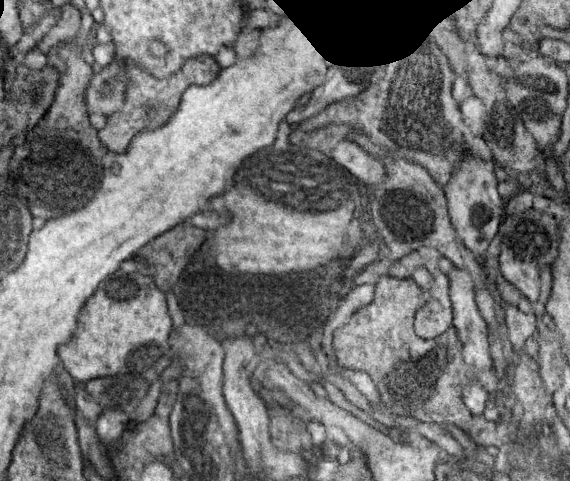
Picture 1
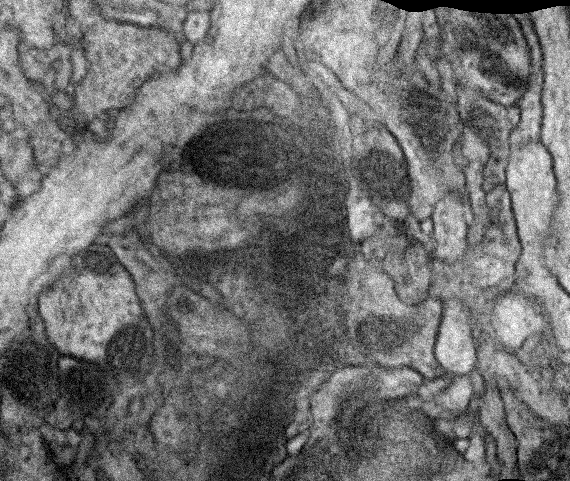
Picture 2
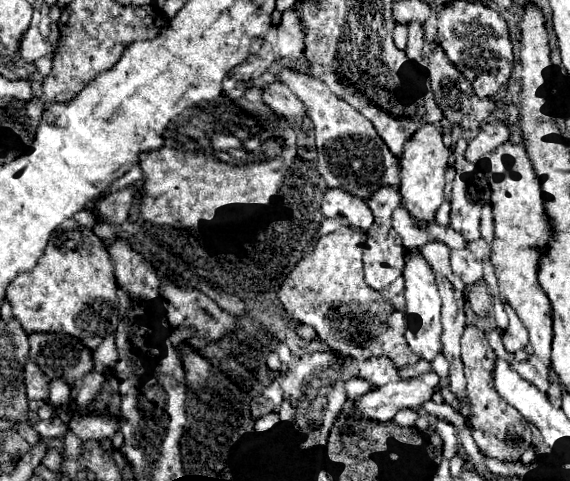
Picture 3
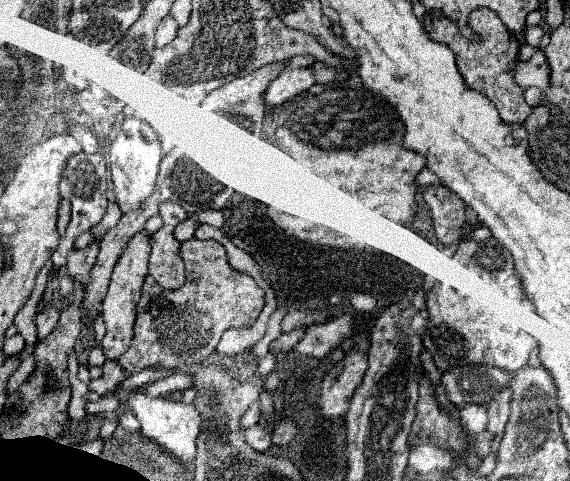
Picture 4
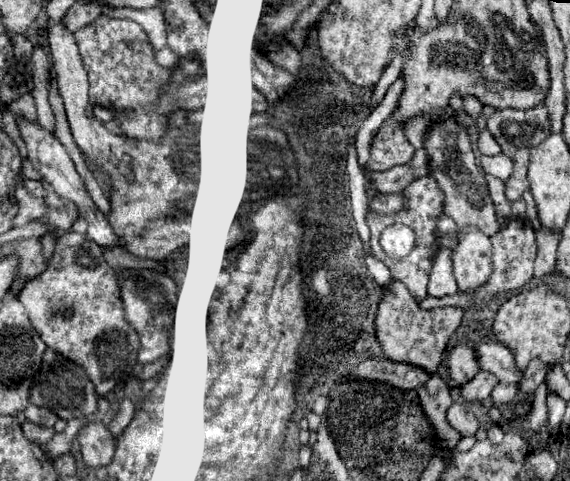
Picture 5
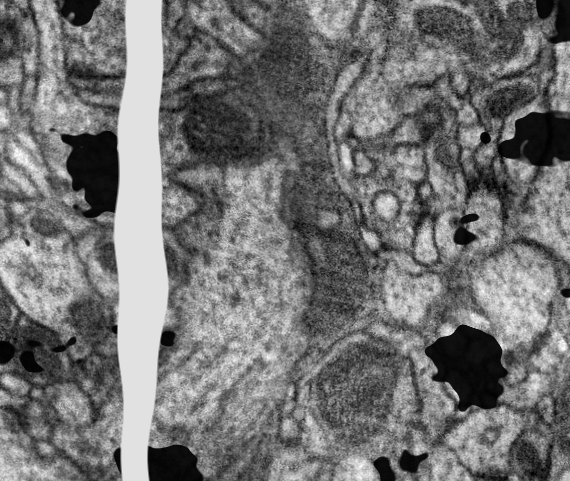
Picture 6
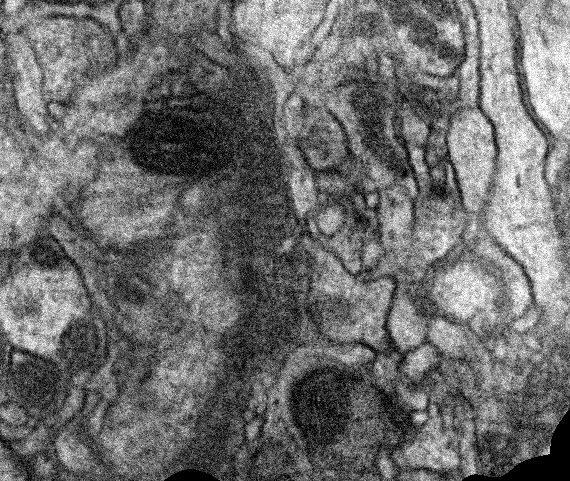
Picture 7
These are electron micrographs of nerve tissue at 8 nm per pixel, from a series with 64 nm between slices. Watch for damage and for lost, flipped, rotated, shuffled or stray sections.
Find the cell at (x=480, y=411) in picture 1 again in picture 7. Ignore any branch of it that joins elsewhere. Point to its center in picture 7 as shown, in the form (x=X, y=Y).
(x=405, y=324)

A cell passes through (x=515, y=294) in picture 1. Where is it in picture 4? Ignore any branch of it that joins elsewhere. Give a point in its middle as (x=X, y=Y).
(x=112, y=212)

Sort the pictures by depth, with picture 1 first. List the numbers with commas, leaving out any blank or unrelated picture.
1, 4, 3, 2, 7, 5, 6

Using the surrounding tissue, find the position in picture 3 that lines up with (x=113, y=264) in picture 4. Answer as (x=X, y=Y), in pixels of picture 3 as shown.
(x=435, y=270)

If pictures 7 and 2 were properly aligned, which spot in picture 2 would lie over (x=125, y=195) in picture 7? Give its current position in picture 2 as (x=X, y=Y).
(x=181, y=205)

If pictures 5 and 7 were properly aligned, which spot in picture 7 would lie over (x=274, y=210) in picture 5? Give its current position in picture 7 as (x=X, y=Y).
(x=202, y=192)

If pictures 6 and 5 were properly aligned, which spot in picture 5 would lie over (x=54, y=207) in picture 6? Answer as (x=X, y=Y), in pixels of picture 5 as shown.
(x=96, y=240)

